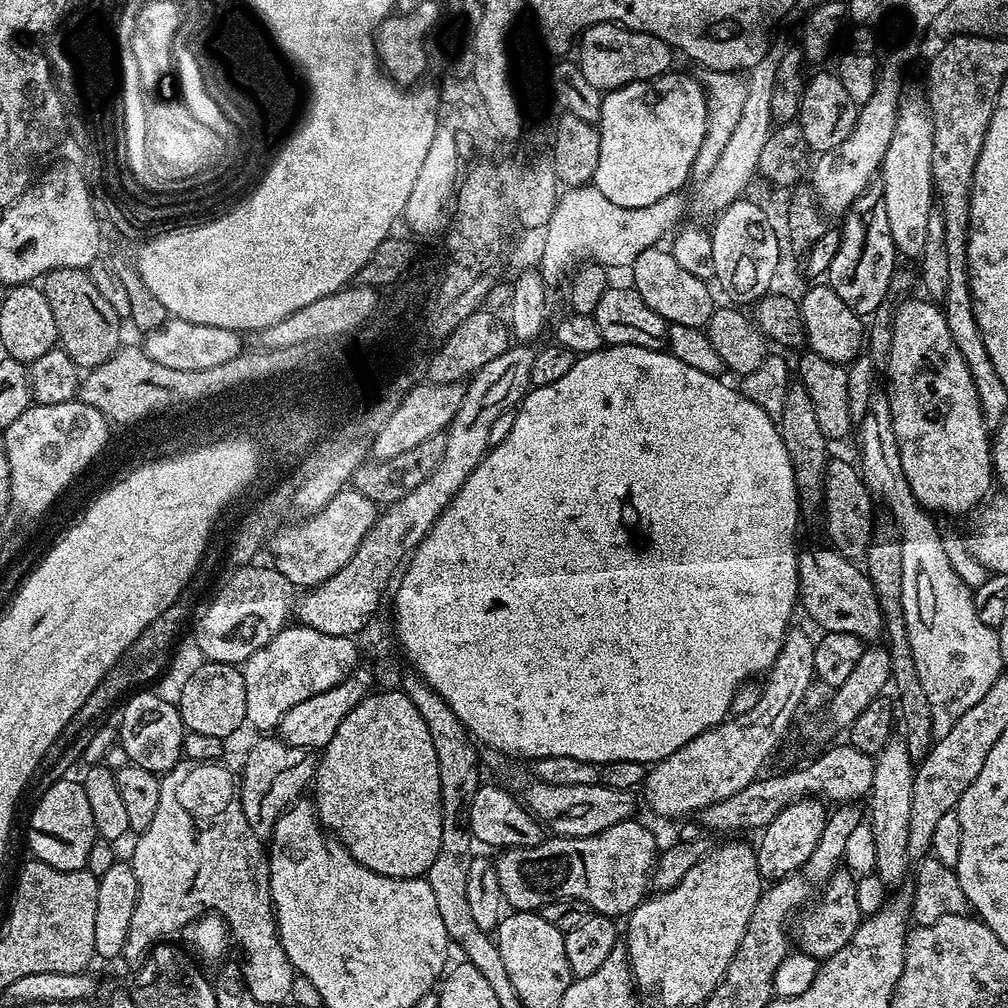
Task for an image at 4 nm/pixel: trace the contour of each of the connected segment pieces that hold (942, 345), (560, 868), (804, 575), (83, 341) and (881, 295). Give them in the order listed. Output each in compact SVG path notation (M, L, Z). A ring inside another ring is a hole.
M923 299L906 301L890 322L893 344L886 369L886 376L892 379L890 427L898 441L900 466L917 504L932 514L945 512L948 516L960 516L977 503L976 508L989 495L988 487L994 484L994 448L990 443L990 429L984 420L974 378L958 346L954 346L943 307L936 305L935 308L931 299Z
M623 820L620 824L610 826L593 836L544 838L531 846L503 849L497 855L500 857L495 857L494 863L507 907L522 912L534 912L545 908L550 902L581 900L593 913L609 918L627 917L644 903L658 859L655 834L650 829L643 828L638 820Z
M832 546L820 548L817 552L801 551L796 566L800 579L802 608L824 632L853 632L865 642L876 640L880 631L886 628L884 614L875 596L874 586L867 571ZM835 592L848 592L848 596L832 596Z
M74 267L54 268L45 275L42 287L47 294L55 324L59 327L62 349L82 370L91 370L109 361L121 348L120 317L98 290L93 275Z
M865 194L856 197L850 209L854 215L862 218L862 226L864 226L864 236L862 236L864 254L860 258L864 264L860 262L856 278L852 278L852 274L842 274L842 270L828 270L826 273L828 287L834 290L834 294L838 294L838 298L842 298L842 302L846 302L846 306L850 306L850 310L854 310L862 318L868 318L871 312L876 312L883 306L898 260L894 238L890 236L890 219L887 217L886 206L877 201L875 204L870 196ZM840 278L848 278L848 280L840 280Z

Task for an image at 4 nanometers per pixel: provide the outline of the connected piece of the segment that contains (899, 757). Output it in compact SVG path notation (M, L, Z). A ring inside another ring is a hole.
M893 735L886 742L879 756L875 757L876 769L872 791L867 797L866 805L872 811L870 827L876 838L875 875L880 875L884 884L896 884L900 880L900 871L906 865L908 850L908 830L910 820L910 802L912 801L912 781L914 779L914 762L908 756L908 742L903 735Z

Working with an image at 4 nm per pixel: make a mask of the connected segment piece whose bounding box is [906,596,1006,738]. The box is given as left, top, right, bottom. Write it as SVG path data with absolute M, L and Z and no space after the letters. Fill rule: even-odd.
M940 596L936 604L940 604L940 612L936 612L936 616L920 616L920 620L912 620L912 635L906 639L918 670L918 678L922 682L922 690L926 690L926 698L930 698L933 737L939 738L950 734L954 722L958 722L958 718L962 718L962 714L966 714L966 710L970 710L970 706L974 706L974 702L981 700L986 690L994 686L996 679L1002 675L1003 668L1000 667L1005 667L1006 661L1000 657L997 629L988 628L980 621L980 613L972 596L960 596L960 600L948 600L948 596ZM952 604L964 604L964 612L960 612L960 608L952 612Z

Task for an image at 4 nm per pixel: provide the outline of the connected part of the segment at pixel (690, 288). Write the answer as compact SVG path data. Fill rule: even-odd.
M655 246L644 249L638 254L630 267L631 283L641 298L651 309L657 312L669 325L681 324L687 328L703 329L712 317L714 303L709 285L698 279L690 270L684 270L674 262L671 251Z

